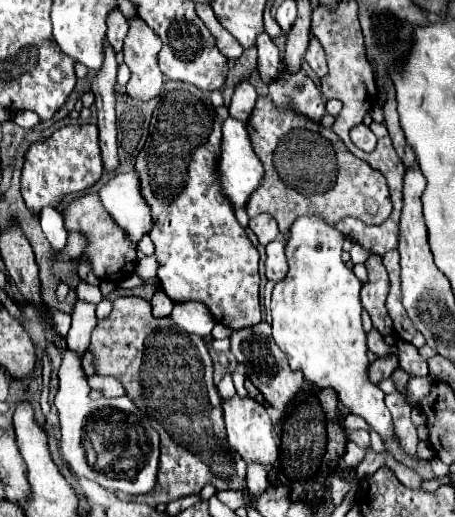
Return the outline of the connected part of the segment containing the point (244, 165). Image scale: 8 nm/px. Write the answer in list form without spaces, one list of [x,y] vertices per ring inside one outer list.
[[[228,117],[222,125],[224,137],[222,137],[222,153],[220,153],[220,173],[222,173],[222,187],[224,187],[224,195],[232,201],[234,209],[246,205],[248,197],[252,195],[252,191],[258,187],[258,183],[262,181],[262,163],[260,159],[254,155],[252,147],[250,147],[250,139],[246,133],[246,123]]]

